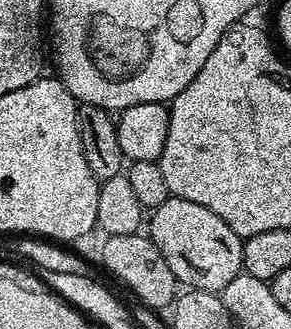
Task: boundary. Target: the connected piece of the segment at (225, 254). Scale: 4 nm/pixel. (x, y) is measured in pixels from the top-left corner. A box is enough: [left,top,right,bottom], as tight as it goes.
[149,196,244,294]

